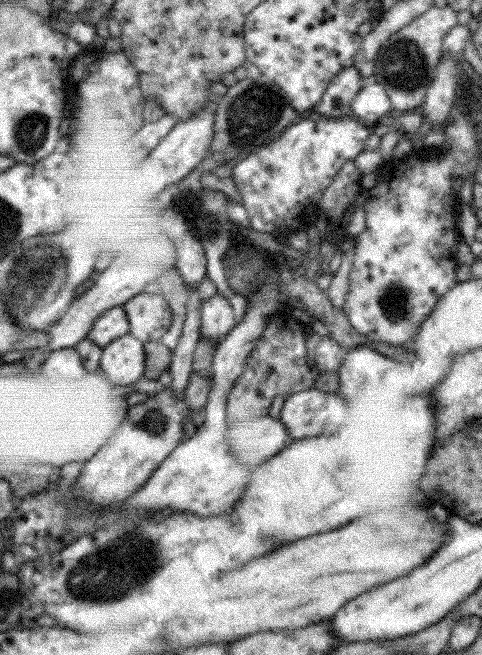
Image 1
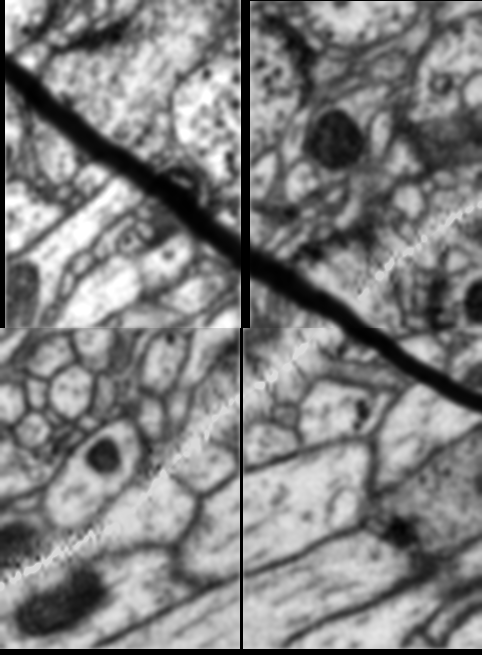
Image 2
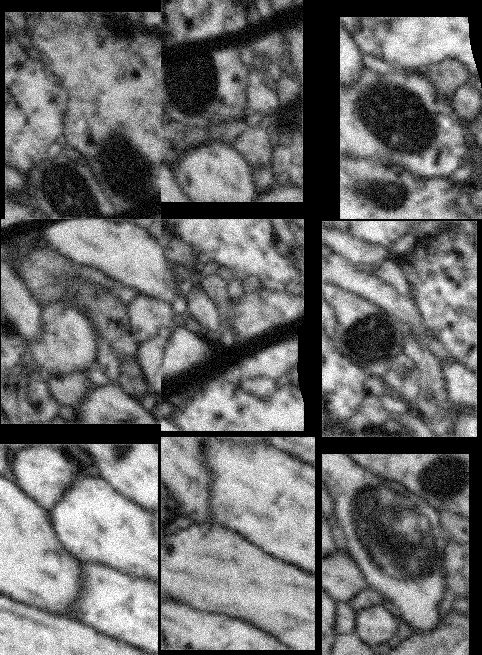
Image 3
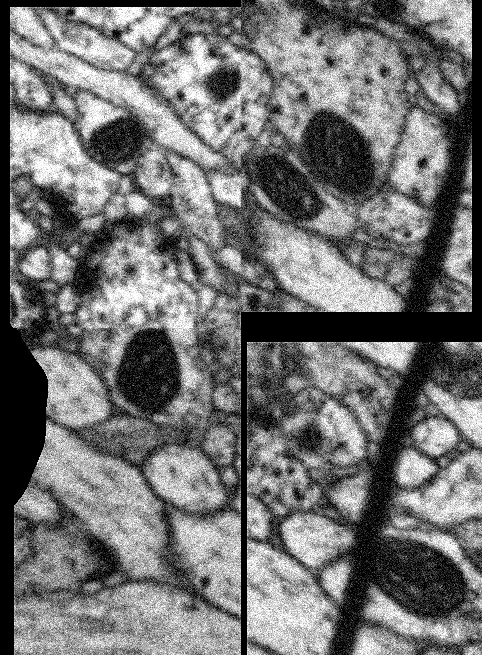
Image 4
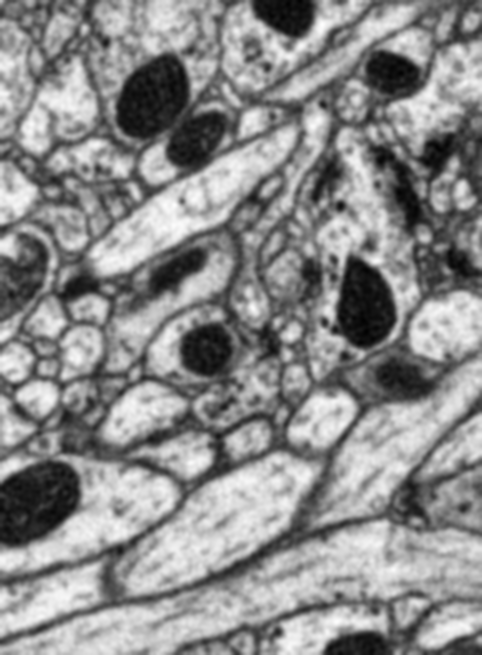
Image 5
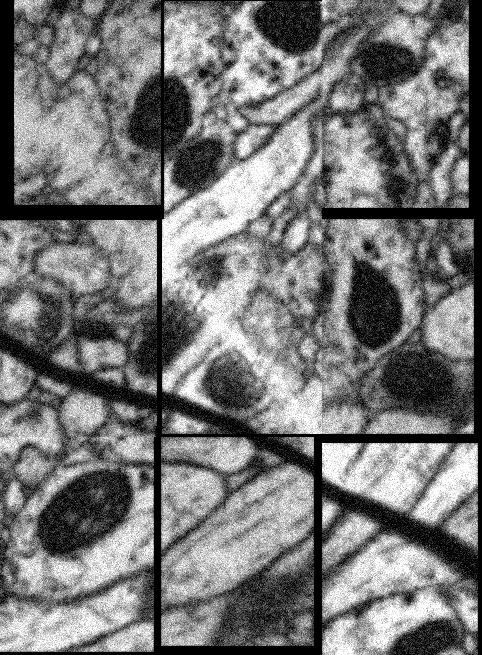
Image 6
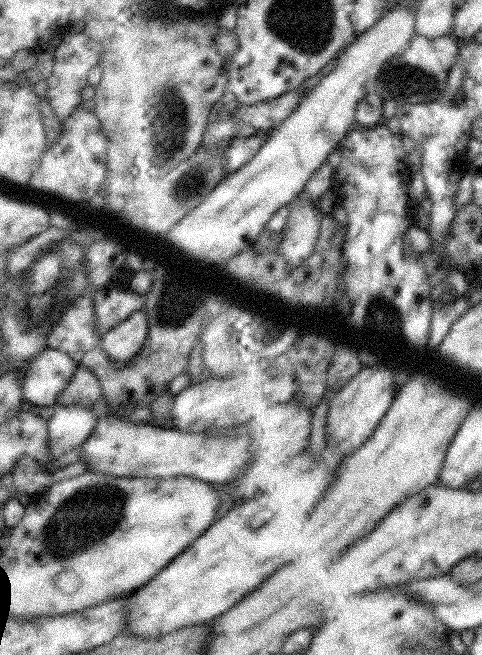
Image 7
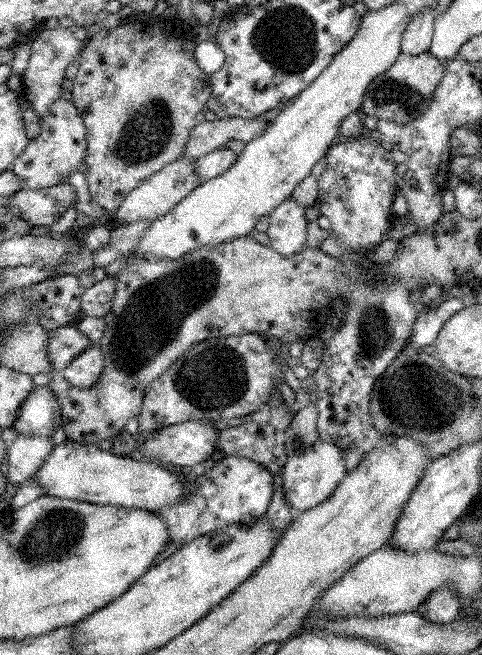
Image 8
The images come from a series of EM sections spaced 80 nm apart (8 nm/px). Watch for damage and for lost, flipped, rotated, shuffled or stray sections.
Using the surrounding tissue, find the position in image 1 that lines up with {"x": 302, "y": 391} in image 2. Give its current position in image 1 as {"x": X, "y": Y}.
{"x": 345, "y": 365}

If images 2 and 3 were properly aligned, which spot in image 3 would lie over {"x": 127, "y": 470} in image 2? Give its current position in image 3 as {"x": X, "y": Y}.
{"x": 106, "y": 463}

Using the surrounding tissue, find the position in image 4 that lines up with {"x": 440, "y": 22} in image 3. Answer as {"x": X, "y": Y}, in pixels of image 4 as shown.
{"x": 467, "y": 487}

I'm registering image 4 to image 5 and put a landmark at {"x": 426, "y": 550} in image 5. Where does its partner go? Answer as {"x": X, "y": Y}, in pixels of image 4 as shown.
{"x": 75, "y": 613}

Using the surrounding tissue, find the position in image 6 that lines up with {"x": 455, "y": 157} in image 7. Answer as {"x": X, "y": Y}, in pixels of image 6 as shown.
{"x": 440, "y": 136}

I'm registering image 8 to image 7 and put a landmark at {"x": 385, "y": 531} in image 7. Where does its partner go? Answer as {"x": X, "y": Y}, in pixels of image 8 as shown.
{"x": 350, "y": 575}

